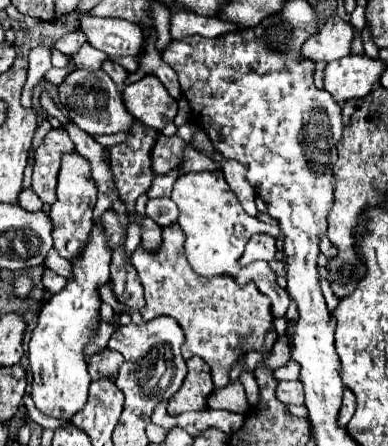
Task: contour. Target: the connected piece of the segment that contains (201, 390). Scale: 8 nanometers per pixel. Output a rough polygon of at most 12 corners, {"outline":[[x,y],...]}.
{"outline":[[201,357],[187,361],[187,377],[167,413],[203,411],[213,391]]}

